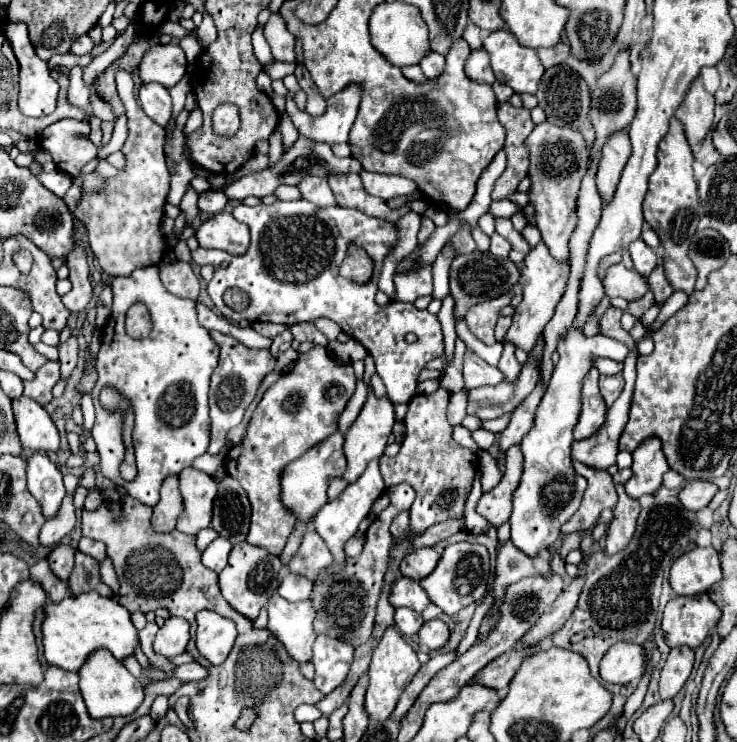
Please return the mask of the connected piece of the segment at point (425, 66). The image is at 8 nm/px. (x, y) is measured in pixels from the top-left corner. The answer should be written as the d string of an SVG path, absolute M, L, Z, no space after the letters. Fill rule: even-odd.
M430 51L428 57L424 57L424 61L420 61L420 67L428 79L434 79L444 71L444 63L446 63L446 59L440 53Z

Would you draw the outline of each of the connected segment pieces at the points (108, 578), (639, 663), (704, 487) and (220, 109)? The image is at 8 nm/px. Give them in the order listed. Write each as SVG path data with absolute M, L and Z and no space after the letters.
M106 557L106 559L100 563L100 577L102 577L102 581L112 589L112 593L118 595L118 579L116 579L116 573L114 573L114 567L112 567L110 557Z
M616 643L600 661L600 677L606 683L628 685L634 679L640 679L646 669L644 649L634 643Z
M688 481L684 485L684 489L678 493L678 497L680 497L680 503L684 505L684 509L698 511L710 503L710 499L714 497L716 491L718 491L716 485L712 485L708 481Z
M218 105L214 109L214 123L212 123L214 131L222 137L232 137L236 133L236 129L240 127L240 113L236 109L236 105Z

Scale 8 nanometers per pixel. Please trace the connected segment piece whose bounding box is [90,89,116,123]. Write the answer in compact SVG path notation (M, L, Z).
M92 89L90 91L90 103L92 103L92 111L94 111L94 115L96 117L100 117L102 121L114 121L116 117L114 117L114 113L112 113L112 109L108 109L108 103L106 101L102 101L102 97Z

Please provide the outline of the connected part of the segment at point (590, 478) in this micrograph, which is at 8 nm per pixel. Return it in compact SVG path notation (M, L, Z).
M574 461L574 469L588 481L588 489L584 493L580 509L570 517L568 523L562 525L562 533L578 531L578 529L592 529L598 523L600 511L606 507L614 507L618 501L612 475L608 471L592 469L580 461Z

